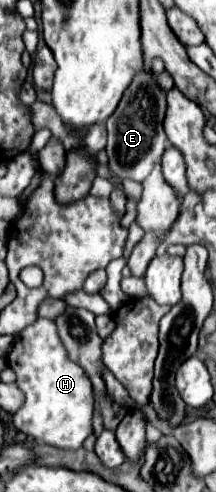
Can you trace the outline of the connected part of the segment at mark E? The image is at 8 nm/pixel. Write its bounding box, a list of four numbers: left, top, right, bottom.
[106,69,168,183]

